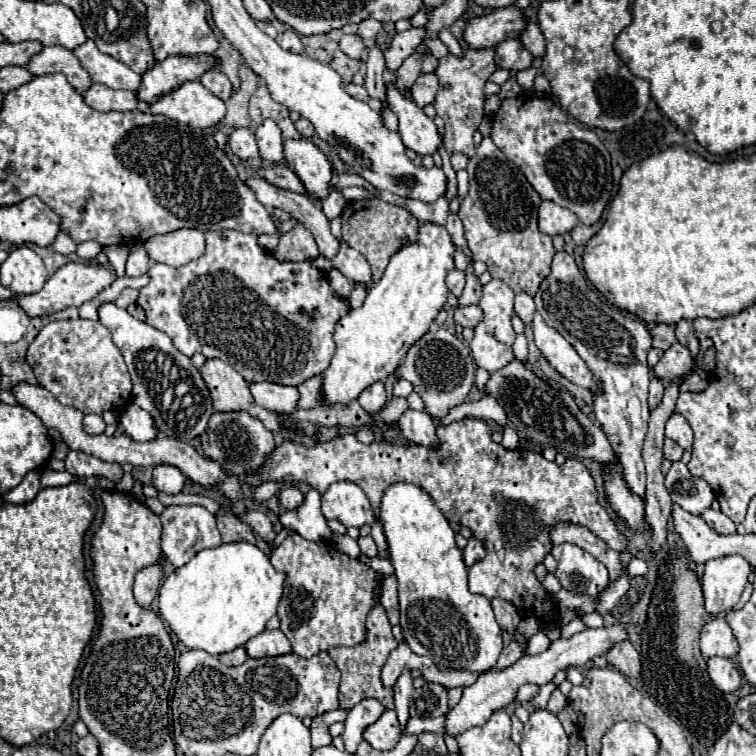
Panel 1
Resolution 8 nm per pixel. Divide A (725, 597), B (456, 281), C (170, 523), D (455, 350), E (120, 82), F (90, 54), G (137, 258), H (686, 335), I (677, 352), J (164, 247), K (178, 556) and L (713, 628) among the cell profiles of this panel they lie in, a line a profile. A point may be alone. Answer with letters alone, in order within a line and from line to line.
A
B
C K
D
E F
G
H
I
J
L

